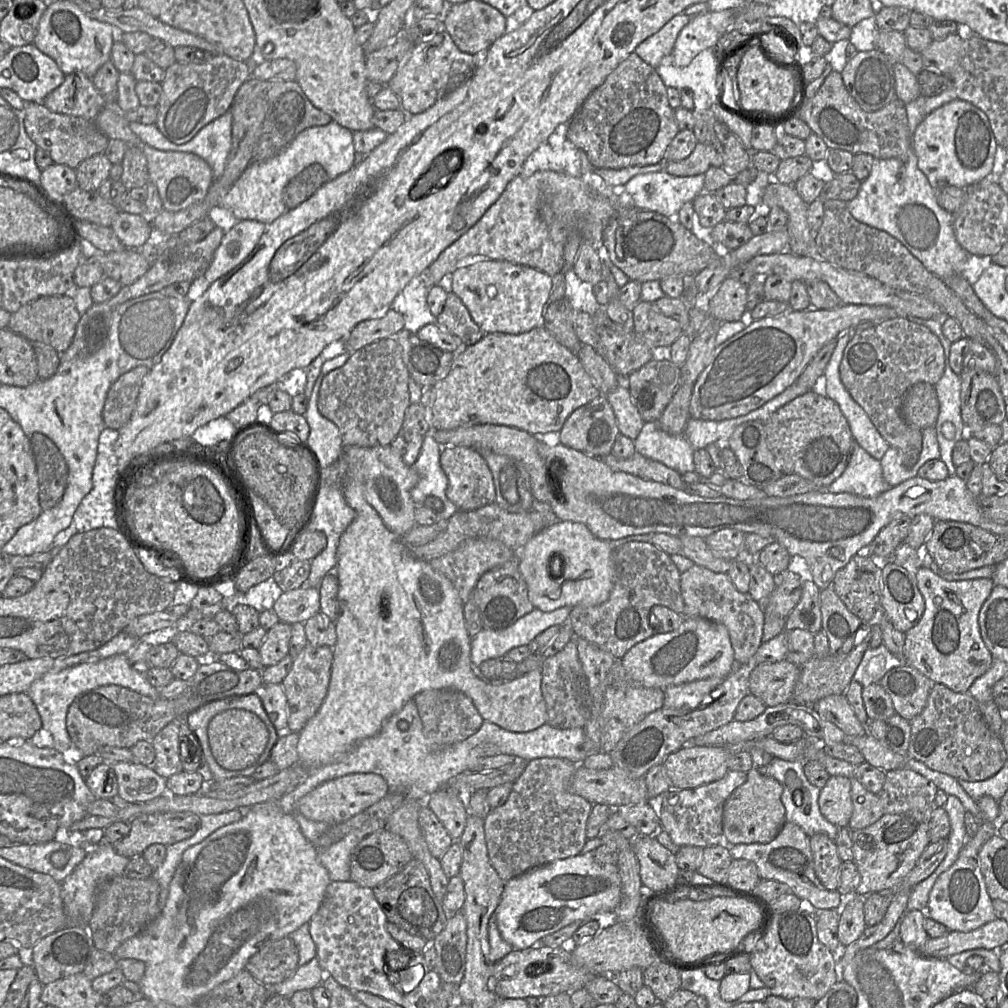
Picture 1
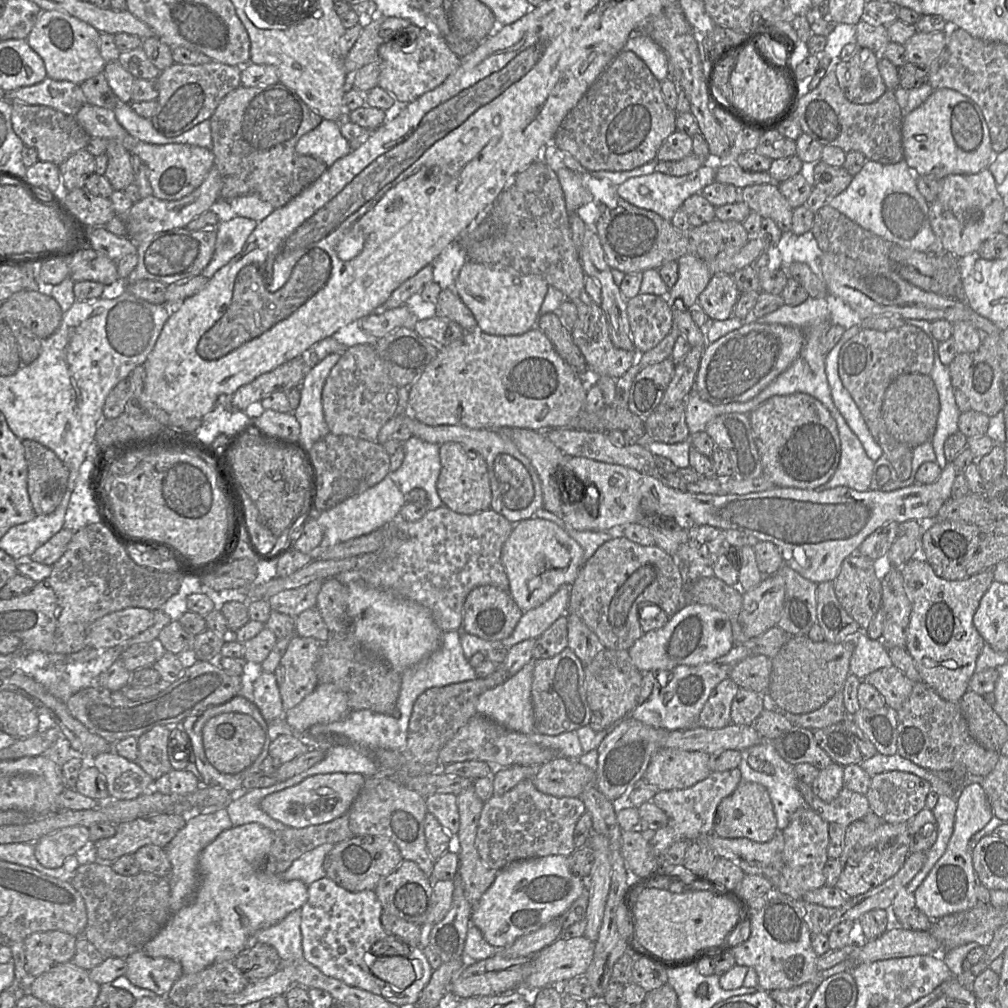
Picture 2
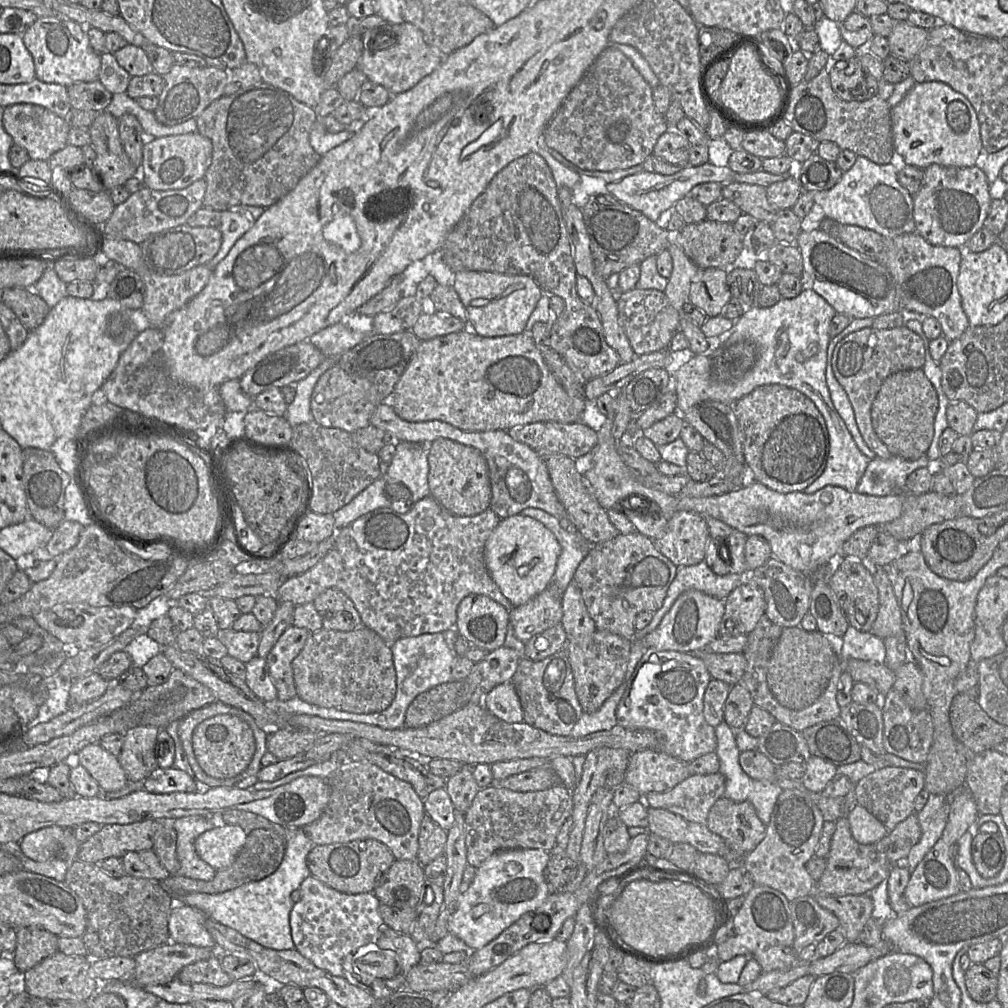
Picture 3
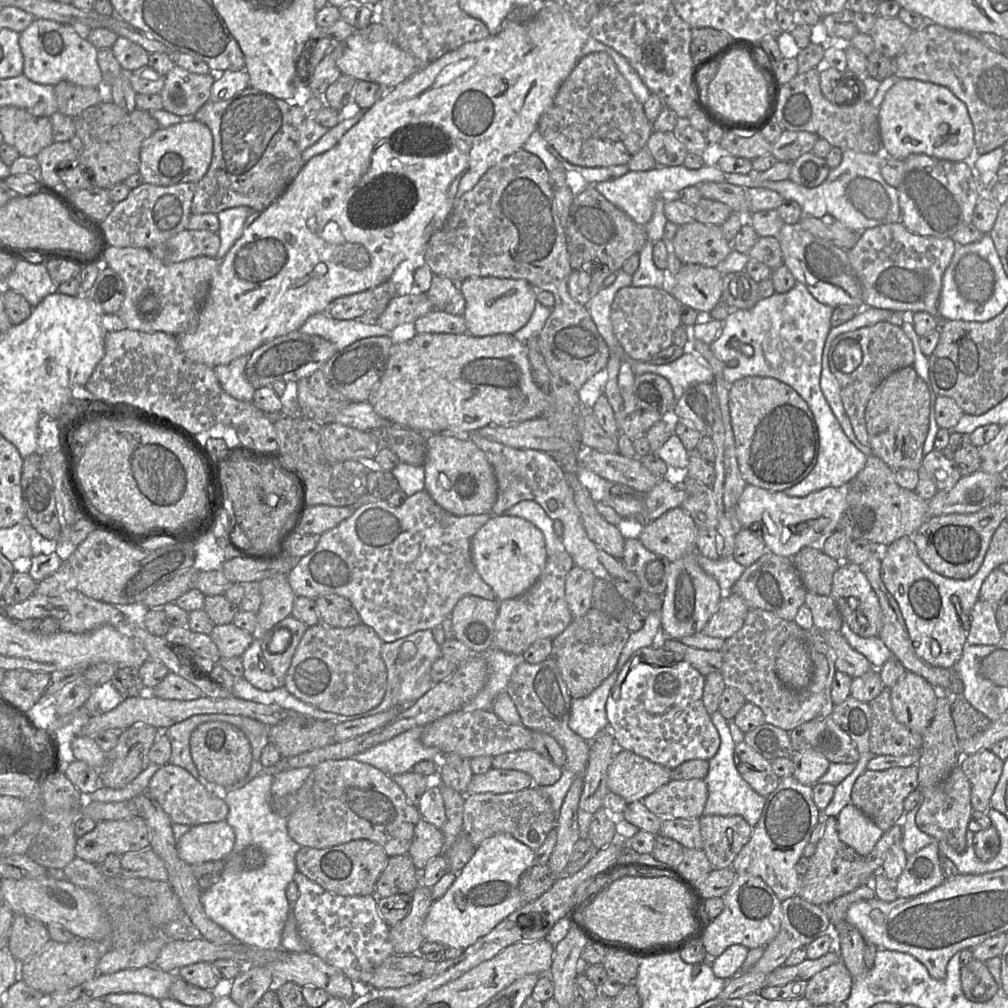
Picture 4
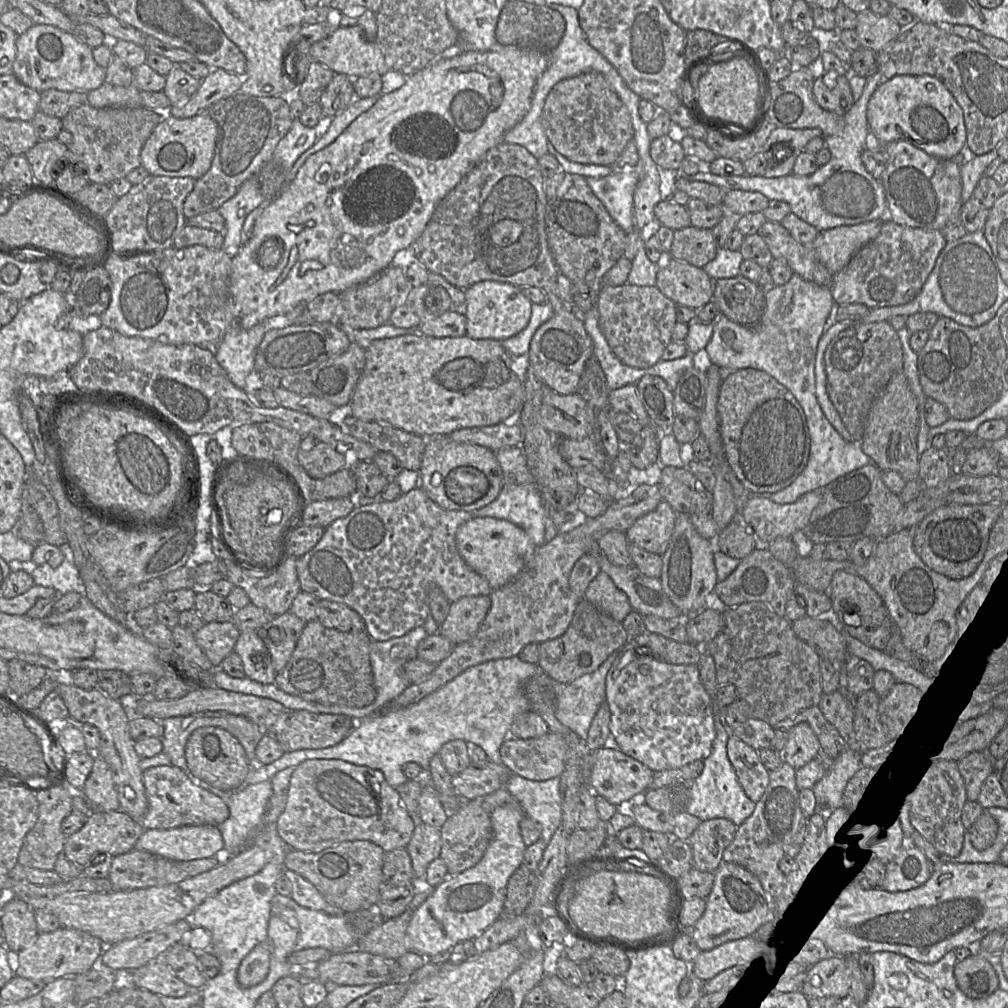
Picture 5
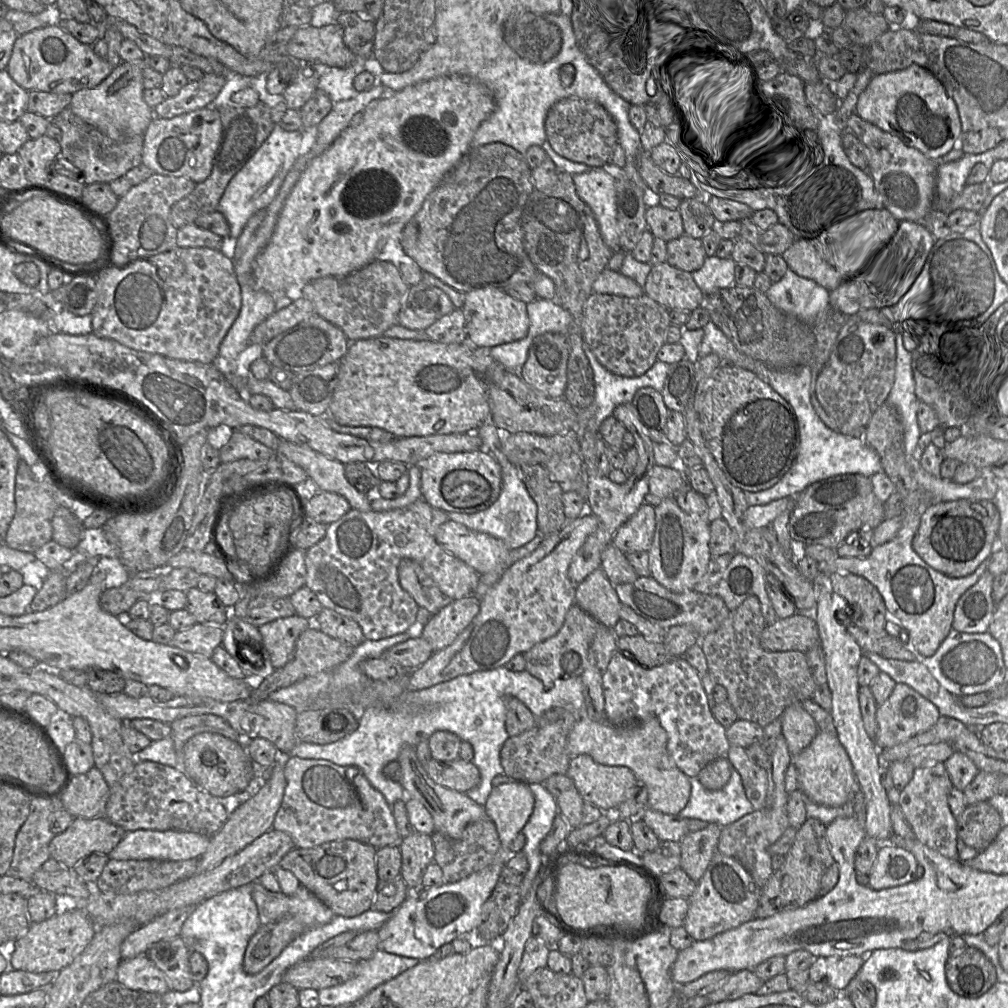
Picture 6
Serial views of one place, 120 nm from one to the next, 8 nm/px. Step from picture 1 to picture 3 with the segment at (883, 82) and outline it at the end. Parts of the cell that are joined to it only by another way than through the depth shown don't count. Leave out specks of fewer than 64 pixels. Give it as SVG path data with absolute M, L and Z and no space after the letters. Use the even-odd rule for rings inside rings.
M858 55L849 60L830 62L828 73L833 91L845 101L864 101L878 93L878 81L863 69Z

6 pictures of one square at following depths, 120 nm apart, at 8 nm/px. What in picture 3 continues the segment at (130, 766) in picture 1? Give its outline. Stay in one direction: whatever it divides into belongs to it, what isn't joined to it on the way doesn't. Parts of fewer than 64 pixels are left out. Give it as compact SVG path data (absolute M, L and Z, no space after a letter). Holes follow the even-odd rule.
M98 743L85 746L78 752L79 765L83 766L98 782L101 794L116 792L128 784L128 778L118 757Z

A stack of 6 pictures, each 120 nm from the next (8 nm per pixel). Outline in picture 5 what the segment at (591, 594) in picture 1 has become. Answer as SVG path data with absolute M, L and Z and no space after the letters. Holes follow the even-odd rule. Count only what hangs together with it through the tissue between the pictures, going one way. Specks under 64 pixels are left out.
M492 517L473 518L463 523L456 533L456 546L467 565L486 579L492 590L514 579L538 547L534 546L522 528L507 520Z

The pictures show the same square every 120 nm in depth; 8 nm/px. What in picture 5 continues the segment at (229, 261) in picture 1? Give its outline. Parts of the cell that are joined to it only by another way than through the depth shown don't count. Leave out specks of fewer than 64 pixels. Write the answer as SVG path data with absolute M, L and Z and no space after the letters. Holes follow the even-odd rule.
M257 178L245 181L237 193L219 209L225 220L222 249L232 253L244 242L243 225L247 216L265 202L260 182Z

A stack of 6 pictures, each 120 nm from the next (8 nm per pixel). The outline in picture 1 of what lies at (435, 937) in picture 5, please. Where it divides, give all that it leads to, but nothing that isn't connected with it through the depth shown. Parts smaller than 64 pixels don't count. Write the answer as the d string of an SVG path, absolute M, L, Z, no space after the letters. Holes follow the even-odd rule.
M589 852L554 860L506 881L494 916L501 937L515 950L522 950L572 922L590 920L598 912L614 911L620 897L617 865L600 864Z

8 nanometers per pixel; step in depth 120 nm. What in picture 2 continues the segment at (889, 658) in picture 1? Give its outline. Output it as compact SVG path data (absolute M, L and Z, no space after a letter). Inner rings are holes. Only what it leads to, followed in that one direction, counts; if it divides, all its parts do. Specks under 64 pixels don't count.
M864 631L859 632L850 658L850 673L863 680L876 670L891 667L893 663L887 650L881 640L870 639Z

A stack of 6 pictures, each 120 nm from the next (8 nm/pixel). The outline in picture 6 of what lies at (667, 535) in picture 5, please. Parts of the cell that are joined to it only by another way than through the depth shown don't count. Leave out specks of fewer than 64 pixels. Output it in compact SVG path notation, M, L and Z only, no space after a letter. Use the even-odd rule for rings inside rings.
M644 503L613 535L611 543L624 553L649 552L655 532L655 508Z

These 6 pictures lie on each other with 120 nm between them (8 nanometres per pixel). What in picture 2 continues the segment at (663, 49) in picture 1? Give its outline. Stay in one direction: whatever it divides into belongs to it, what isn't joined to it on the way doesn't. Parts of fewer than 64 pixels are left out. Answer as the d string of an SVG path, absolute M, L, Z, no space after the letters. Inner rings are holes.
M636 32L632 34L623 50L634 52L660 81L668 78L668 58L665 51L647 34Z

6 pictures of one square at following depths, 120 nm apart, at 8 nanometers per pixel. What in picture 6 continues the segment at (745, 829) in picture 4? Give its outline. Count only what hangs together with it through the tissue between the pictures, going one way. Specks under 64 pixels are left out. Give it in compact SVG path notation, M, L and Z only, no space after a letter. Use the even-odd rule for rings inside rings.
M717 823L695 832L688 832L680 843L680 868L698 882L705 873L712 857L718 851L722 827Z

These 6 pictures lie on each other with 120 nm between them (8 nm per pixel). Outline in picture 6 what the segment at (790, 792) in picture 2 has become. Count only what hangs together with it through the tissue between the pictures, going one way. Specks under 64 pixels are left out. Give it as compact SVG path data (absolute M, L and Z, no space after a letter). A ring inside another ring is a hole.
M733 766L729 781L719 790L706 789L697 776L689 780L690 798L679 812L680 818L704 820L724 827L755 811L746 796L741 776Z

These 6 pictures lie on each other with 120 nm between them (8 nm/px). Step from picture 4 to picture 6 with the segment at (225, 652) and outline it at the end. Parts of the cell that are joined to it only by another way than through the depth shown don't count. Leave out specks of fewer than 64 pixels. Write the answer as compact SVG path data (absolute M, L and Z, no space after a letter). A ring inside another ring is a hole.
M196 623L187 629L177 631L170 646L211 659L215 648L221 646L223 626Z

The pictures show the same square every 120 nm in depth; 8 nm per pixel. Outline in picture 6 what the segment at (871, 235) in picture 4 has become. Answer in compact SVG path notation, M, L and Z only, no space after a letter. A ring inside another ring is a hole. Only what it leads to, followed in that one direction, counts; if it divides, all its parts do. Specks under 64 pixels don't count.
M898 221L890 236L838 285L829 288L830 306L846 315L870 304L887 305L908 290L920 275L935 239L921 224Z

